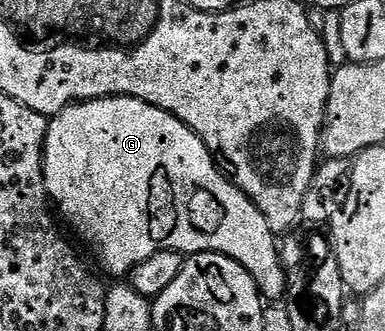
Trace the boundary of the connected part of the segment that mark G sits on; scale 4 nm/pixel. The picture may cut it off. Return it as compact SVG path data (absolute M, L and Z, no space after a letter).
M105 96L101 100L82 100L80 104L69 105L59 115L50 119L43 153L43 171L45 191L50 201L55 205L56 211L58 213L61 211L69 219L70 226L93 247L93 252L101 259L102 266L111 275L117 276L113 278L128 277L134 266L141 262L147 262L147 258L151 258L151 254L163 250L182 254L218 252L239 262L239 266L243 266L243 270L247 270L247 274L251 274L251 278L255 278L257 288L266 301L280 301L277 299L284 294L287 269L281 262L278 237L271 230L271 226L267 226L267 218L263 218L259 206L255 206L255 202L251 202L251 198L247 198L247 194L243 194L243 190L239 190L239 186L235 186L233 181L221 171L212 152L209 151L209 147L201 141L201 138L196 136L182 120L163 111L162 108L156 108L142 100L136 100L133 96Z

